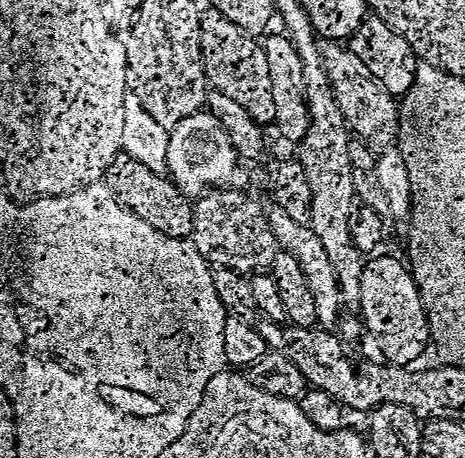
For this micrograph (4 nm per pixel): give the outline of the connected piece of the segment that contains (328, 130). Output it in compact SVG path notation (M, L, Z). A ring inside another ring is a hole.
M293 39L295 49L299 49L299 61L303 61L303 81L305 82L305 99L309 103L309 128L307 137L299 144L299 158L303 169L307 169L307 181L311 181L311 226L315 237L323 241L323 249L327 249L327 257L331 257L331 265L335 265L335 275L339 277L341 286L341 301L346 308L354 313L361 310L361 286L363 285L363 273L367 256L359 249L355 249L355 241L351 241L351 209L358 202L355 193L355 177L351 169L351 132L349 122L343 117L343 109L339 107L339 101L331 87L331 81L327 75L325 62L321 56L321 43L313 39Z

